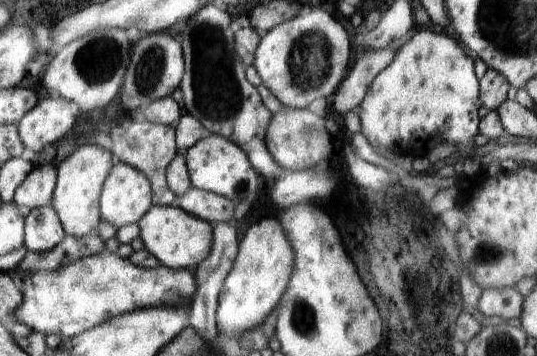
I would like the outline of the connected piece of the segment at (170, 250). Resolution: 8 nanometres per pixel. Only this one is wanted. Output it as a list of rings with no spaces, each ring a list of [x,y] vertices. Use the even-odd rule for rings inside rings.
[[[157,206],[141,221],[142,239],[146,248],[156,257],[160,265],[172,269],[189,269],[205,261],[213,245],[213,229],[207,221],[193,217],[189,212],[175,206]]]

